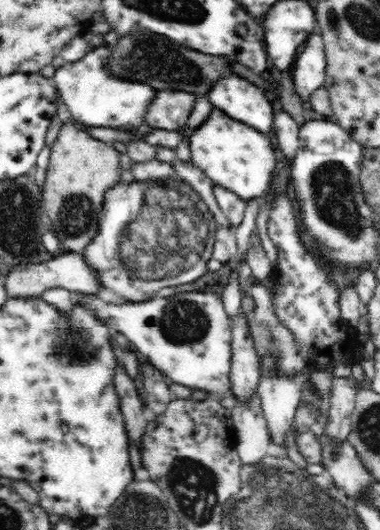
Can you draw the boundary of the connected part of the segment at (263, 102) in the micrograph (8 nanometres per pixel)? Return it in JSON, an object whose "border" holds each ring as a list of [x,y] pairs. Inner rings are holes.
{"border":[[[220,77],[207,98],[231,119],[272,136],[275,113],[272,98],[263,88],[240,77]]]}

